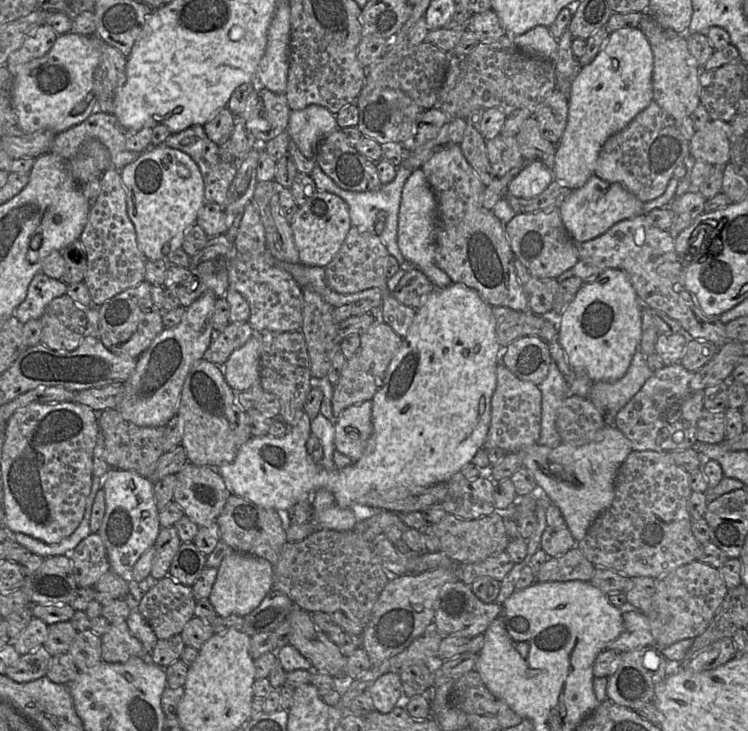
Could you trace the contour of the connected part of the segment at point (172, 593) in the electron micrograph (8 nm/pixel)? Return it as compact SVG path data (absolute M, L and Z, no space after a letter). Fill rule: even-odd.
M167 575L143 596L137 610L157 639L164 640L181 634L194 617L195 605L192 587L178 583Z

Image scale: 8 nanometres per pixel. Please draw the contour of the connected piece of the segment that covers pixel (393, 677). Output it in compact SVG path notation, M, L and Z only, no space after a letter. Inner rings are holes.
M386 673L380 676L367 690L374 710L386 714L403 703L403 686L400 674Z

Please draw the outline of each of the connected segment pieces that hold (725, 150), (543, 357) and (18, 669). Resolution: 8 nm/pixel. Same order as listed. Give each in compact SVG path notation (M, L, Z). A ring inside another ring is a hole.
M710 119L689 140L690 156L717 166L730 161L730 126L723 120Z
M522 336L507 346L503 364L519 379L539 385L547 377L552 360L548 342L538 336Z
M44 645L32 652L20 655L19 659L11 665L6 675L12 680L25 683L46 676L52 656Z

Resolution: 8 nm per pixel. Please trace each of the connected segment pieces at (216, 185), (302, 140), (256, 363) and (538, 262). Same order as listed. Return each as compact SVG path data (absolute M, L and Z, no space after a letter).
M193 125L171 134L163 144L187 153L196 162L204 181L205 202L217 203L225 210L227 192L238 164L220 158L219 145L209 139L203 125Z
M312 104L290 113L287 131L307 159L314 159L322 139L338 128L336 115L327 108Z
M254 333L223 364L223 375L235 392L246 391L260 379L261 335Z
M559 208L516 214L505 224L505 231L515 259L520 260L530 273L538 278L557 279L562 273L573 268L580 259L577 243L567 231Z

